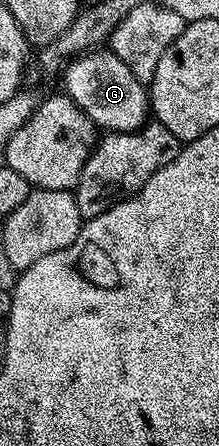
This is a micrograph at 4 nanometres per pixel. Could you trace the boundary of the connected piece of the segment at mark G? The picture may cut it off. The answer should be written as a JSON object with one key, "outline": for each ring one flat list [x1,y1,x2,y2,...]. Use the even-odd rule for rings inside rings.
{"outline":[[98,47,82,53,64,66,64,92,93,120,98,130,110,133,130,133,140,129,151,117,149,90,146,82,131,75,131,67,119,59,112,49]]}

